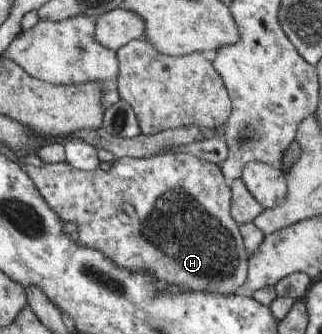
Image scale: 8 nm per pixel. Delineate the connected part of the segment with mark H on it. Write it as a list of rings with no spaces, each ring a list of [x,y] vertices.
[[[160,152],[145,158],[121,157],[114,159],[107,171],[100,170],[100,168],[93,169],[92,171],[78,171],[70,167],[65,161],[57,164],[27,164],[22,168],[32,180],[33,186],[41,195],[41,198],[63,223],[66,221],[74,221],[76,223],[75,232],[72,235],[74,241],[78,245],[98,249],[98,251],[109,257],[109,260],[112,260],[113,264],[116,264],[118,267],[132,270],[133,272],[146,272],[157,281],[157,285],[160,288],[174,285],[174,287],[180,287],[179,292],[202,292],[206,290],[215,294],[234,294],[234,291],[244,283],[247,274],[248,251],[244,247],[239,227],[230,215],[231,189],[228,187],[218,165],[205,160],[199,160],[190,154]]]

